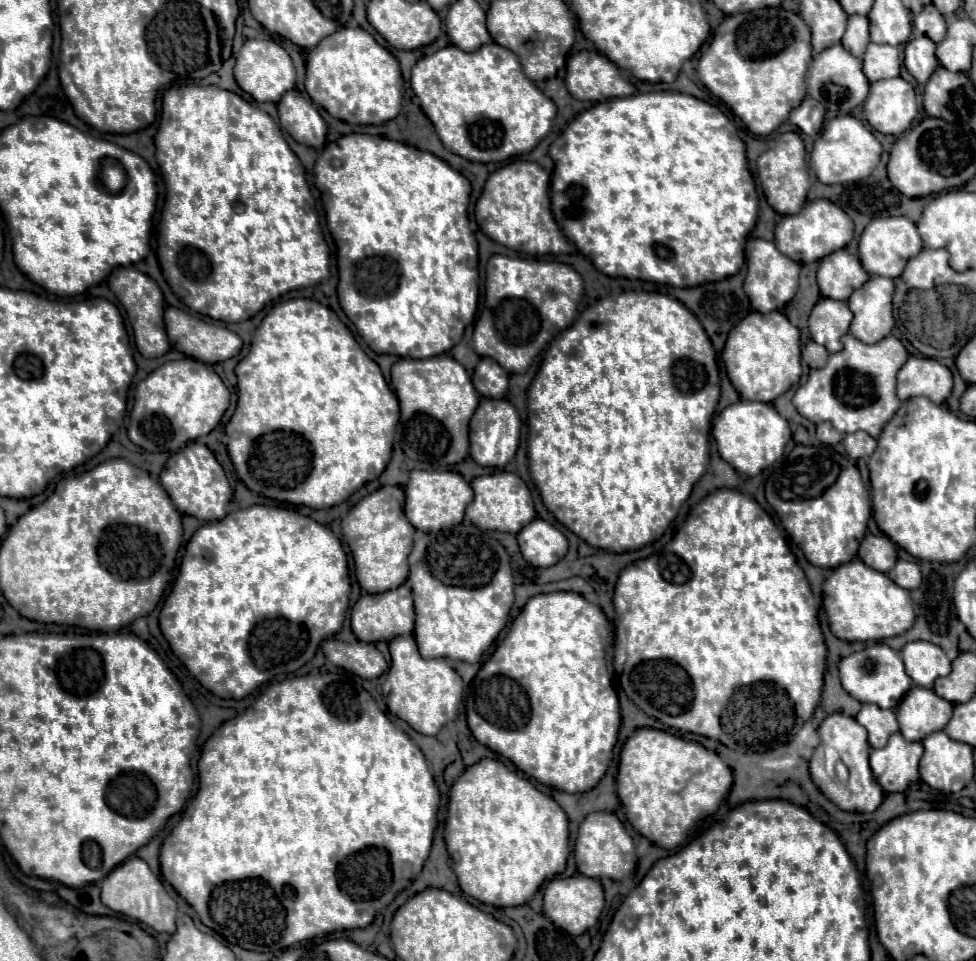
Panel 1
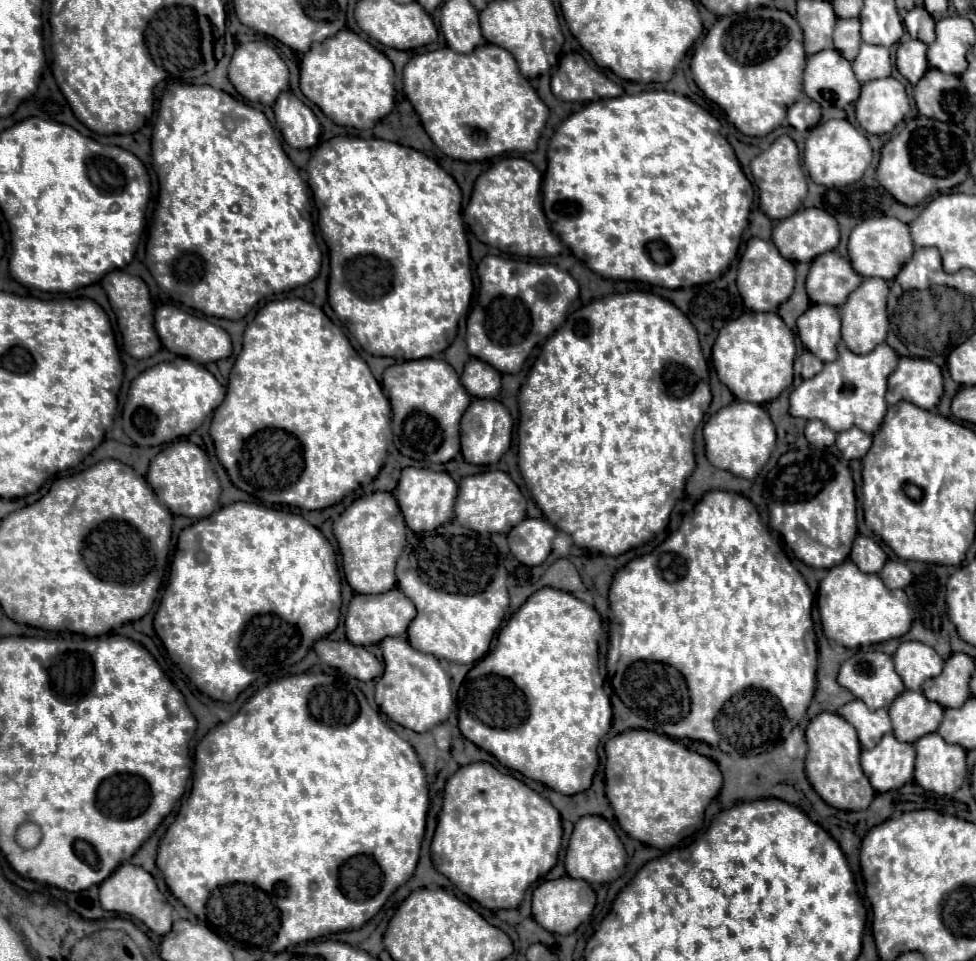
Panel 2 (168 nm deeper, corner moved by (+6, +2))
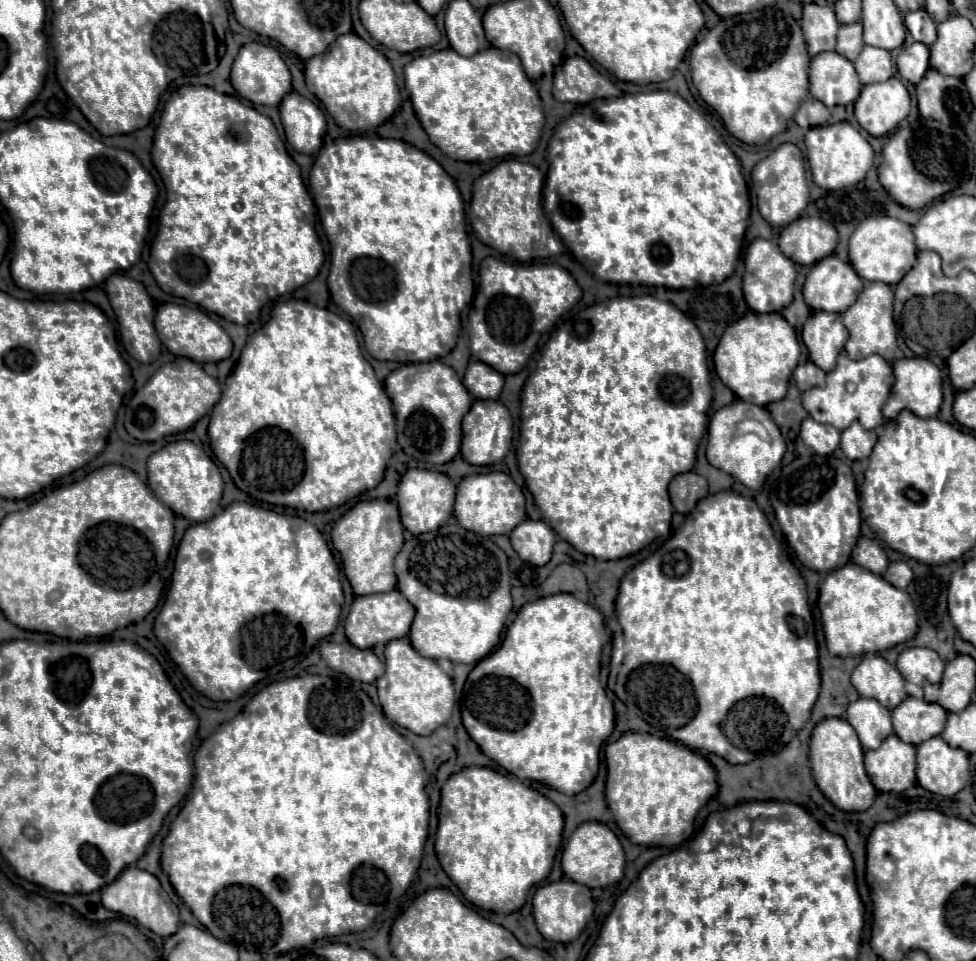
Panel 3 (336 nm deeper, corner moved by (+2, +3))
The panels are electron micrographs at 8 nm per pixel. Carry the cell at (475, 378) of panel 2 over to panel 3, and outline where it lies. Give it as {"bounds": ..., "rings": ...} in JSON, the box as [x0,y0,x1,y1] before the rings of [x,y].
{"bounds":[463,361,503,399],"rings":[[[471,361],[463,385],[475,399],[497,399],[503,389],[503,375],[481,361]]]}

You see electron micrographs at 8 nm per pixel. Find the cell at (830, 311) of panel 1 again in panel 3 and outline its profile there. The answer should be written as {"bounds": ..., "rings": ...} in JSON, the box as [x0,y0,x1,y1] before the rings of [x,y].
{"bounds":[803,311,849,371],"rings":[[[815,311],[803,325],[803,343],[809,349],[809,359],[823,371],[835,369],[837,355],[843,351],[843,345],[849,337],[841,315]]]}

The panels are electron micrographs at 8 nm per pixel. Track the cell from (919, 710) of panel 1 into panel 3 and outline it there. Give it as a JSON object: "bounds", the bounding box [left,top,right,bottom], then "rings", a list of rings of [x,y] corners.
{"bounds":[891,697,947,745],"rings":[[[907,697],[899,707],[891,711],[895,735],[911,745],[941,735],[947,721],[947,711],[941,705],[927,703],[923,699]]]}

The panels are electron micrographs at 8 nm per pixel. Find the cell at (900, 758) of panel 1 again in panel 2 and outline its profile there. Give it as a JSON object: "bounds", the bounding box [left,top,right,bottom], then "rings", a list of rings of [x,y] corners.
{"bounds":[861,734,915,792],"rings":[[[885,734],[879,746],[861,752],[861,766],[877,792],[897,790],[913,780],[915,748]]]}

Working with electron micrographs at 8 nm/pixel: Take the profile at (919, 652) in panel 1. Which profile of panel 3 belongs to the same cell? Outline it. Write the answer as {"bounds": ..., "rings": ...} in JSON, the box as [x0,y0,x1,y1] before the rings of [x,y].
{"bounds":[897,647,945,685],"rings":[[[911,647],[899,655],[897,669],[905,681],[923,685],[923,683],[939,683],[945,663],[933,649]]]}

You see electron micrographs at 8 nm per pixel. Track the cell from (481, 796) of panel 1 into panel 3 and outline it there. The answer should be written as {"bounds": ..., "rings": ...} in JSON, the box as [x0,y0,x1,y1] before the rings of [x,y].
{"bounds":[437,767,561,913],"rings":[[[465,767],[441,787],[437,859],[475,907],[499,913],[519,911],[529,889],[549,875],[561,835],[559,807],[517,777],[487,767]]]}

